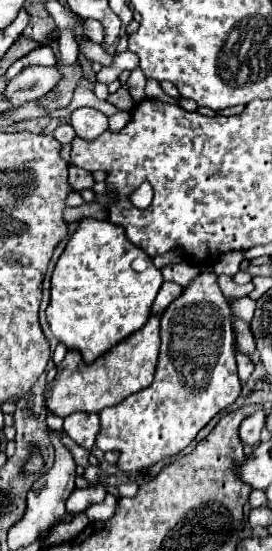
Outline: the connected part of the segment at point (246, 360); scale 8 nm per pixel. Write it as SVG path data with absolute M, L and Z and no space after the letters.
M236 351L236 361L238 361L238 375L240 375L240 381L246 383L246 379L252 375L252 371L254 371L254 367L256 367L256 361L254 361L250 355L240 353L240 351Z

